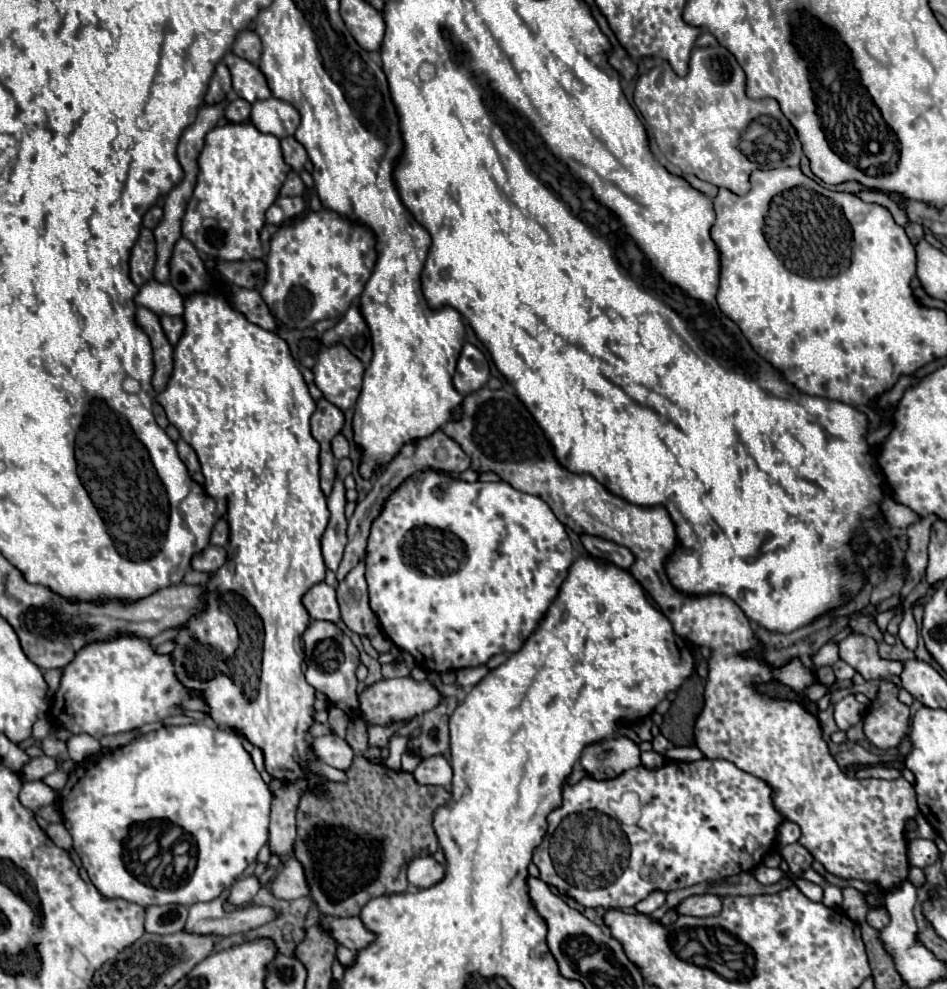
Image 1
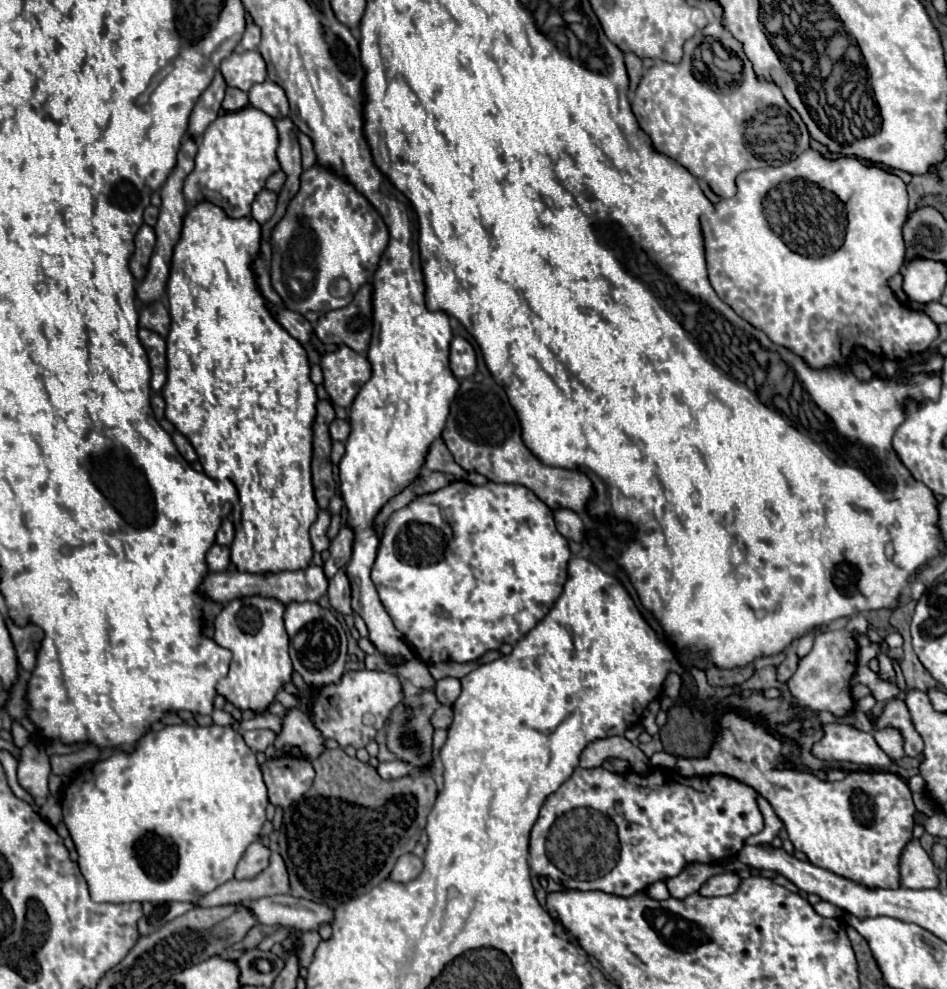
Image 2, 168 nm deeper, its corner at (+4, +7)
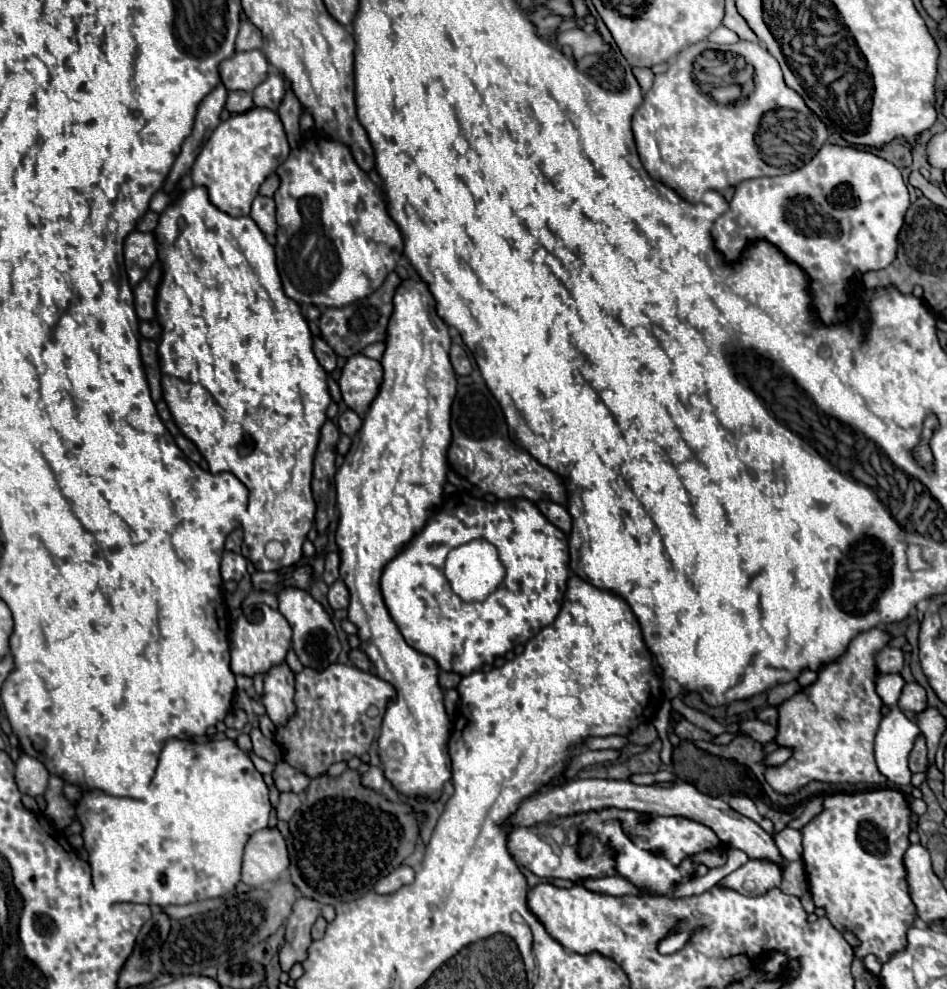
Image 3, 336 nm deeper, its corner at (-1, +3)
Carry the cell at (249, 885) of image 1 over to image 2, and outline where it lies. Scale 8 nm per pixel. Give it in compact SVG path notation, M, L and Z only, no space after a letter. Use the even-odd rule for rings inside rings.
M254 842L248 846L248 850L244 852L242 860L238 862L236 868L236 880L248 880L254 878L256 874L260 874L266 866L268 866L268 858L270 858L270 850L262 844L262 842Z

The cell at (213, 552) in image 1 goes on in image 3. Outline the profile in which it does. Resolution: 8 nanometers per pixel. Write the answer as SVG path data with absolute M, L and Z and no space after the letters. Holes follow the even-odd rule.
M225 552L221 562L221 576L223 580L235 580L239 582L247 572L247 560L237 552Z

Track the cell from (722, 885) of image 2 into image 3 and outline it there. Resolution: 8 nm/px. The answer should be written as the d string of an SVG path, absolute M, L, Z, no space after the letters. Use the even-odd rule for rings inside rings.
M749 860L727 878L721 880L719 886L733 888L745 896L761 896L769 892L769 888L777 888L781 884L781 866L769 860Z

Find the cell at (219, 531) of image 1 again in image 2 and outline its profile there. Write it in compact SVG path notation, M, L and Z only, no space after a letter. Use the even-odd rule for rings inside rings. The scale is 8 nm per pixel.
M224 520L220 530L218 530L218 534L216 534L216 542L228 546L232 540L234 540L234 526L232 526L230 520Z

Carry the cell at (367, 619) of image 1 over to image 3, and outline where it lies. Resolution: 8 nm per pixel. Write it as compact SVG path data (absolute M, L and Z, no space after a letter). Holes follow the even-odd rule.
M337 580L337 582L329 588L327 600L329 600L329 604L331 604L333 610L347 608L347 606L349 606L349 590L347 590L347 586L345 586L341 580Z

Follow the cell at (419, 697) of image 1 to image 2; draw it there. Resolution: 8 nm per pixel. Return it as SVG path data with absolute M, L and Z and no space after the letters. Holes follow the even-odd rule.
M356 670L356 672L344 672L338 684L328 684L316 690L314 698L316 704L310 718L320 728L320 732L326 738L334 738L342 748L344 746L362 748L370 740L374 740L374 736L386 724L392 710L402 702L404 690L402 680L396 674Z

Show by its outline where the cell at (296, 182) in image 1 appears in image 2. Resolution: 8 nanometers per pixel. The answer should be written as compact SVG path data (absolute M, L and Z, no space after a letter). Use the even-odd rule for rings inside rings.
M278 170L278 172L274 172L274 174L266 180L266 188L272 190L272 192L280 192L282 186L284 186L284 182L286 182L286 176L284 176L282 170Z

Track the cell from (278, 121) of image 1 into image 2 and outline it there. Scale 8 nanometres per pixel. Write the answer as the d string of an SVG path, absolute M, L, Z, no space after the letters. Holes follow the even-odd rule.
M266 80L262 84L254 84L248 92L248 98L254 108L266 112L274 120L288 116L288 98L286 98L284 90L270 80Z

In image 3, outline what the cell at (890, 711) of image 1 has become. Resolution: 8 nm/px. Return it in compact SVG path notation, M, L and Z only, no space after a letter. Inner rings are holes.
M919 736L913 746L913 760L909 760L909 770L923 772L925 768L927 768L927 746L925 746L925 738Z

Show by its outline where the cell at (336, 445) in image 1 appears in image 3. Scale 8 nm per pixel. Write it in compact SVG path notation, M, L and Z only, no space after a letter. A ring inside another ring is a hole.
M345 410L345 412L339 416L339 428L341 428L341 432L347 434L347 436L357 434L357 430L361 428L361 424L363 424L361 416L355 414L353 410Z

